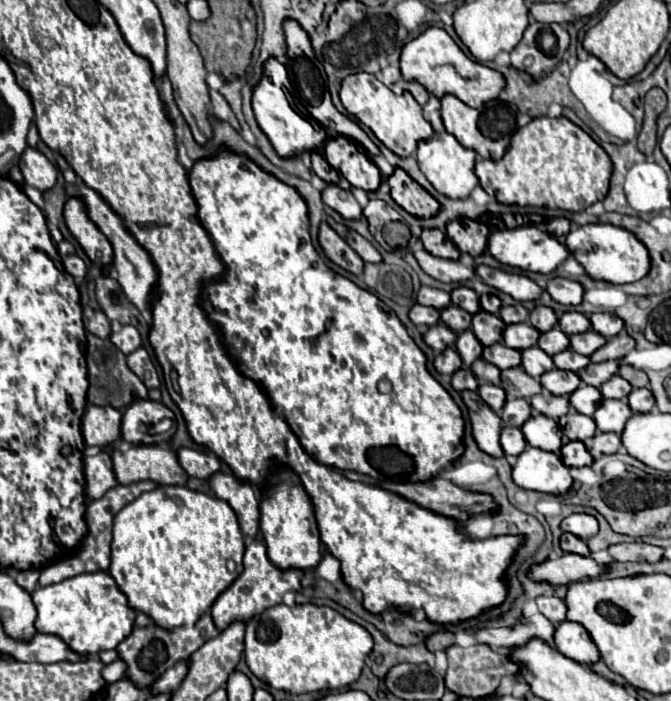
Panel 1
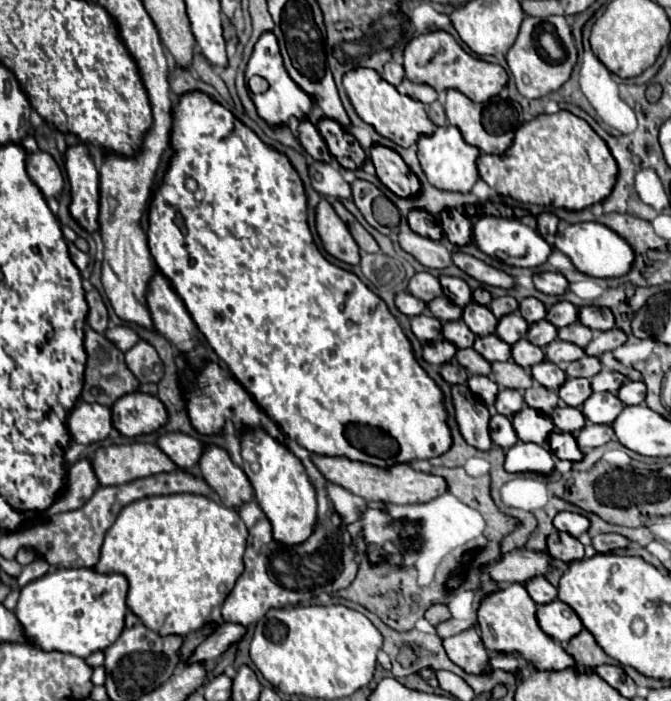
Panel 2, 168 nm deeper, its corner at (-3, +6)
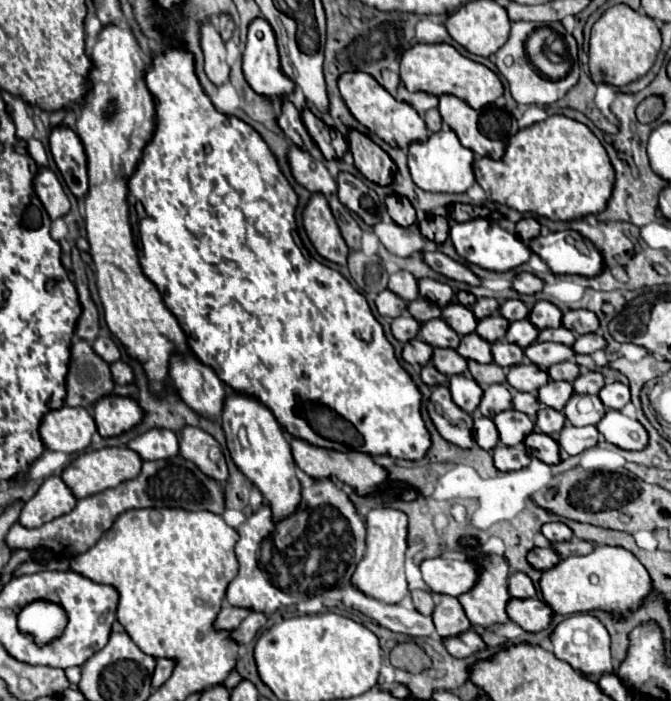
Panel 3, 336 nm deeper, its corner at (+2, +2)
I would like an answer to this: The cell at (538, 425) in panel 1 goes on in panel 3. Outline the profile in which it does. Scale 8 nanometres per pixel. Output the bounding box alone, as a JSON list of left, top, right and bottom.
[494,409,534,447]

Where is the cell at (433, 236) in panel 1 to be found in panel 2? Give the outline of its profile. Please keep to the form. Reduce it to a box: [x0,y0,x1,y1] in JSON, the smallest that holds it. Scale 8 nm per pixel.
[407,211,443,241]

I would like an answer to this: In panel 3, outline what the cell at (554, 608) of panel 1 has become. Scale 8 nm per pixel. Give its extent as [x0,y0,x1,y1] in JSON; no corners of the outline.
[508,573,536,599]

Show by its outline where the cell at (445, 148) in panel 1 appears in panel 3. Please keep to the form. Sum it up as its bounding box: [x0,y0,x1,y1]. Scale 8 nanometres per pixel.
[408,129,474,193]

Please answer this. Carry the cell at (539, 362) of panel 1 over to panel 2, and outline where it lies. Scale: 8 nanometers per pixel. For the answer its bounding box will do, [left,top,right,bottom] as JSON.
[511,339,545,369]

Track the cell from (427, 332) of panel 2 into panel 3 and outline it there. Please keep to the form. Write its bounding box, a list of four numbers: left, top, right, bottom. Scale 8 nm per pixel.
[390,315,420,343]

